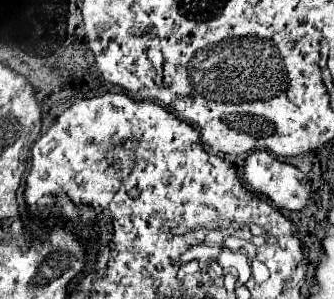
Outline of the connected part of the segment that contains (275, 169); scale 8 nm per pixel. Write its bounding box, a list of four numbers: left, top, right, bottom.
[243,151,311,211]

